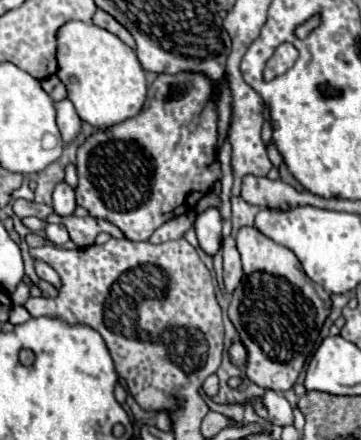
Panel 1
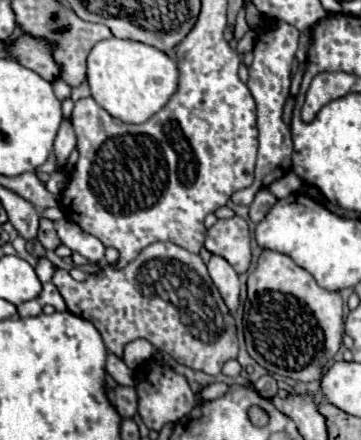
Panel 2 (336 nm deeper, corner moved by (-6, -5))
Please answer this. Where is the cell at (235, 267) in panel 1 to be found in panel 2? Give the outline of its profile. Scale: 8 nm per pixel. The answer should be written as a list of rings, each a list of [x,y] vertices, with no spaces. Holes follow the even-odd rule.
[[[240,216],[218,220],[206,238],[206,250],[222,256],[238,274],[250,266],[250,230],[248,223]]]

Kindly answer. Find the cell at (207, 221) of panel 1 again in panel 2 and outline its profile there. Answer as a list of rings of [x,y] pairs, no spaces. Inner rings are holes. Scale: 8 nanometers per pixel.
[[[212,256],[208,262],[208,272],[210,278],[214,282],[214,286],[218,288],[218,292],[222,294],[226,306],[230,308],[230,312],[234,314],[238,310],[238,300],[240,300],[240,280],[238,274],[234,272],[234,268],[220,256]]]

